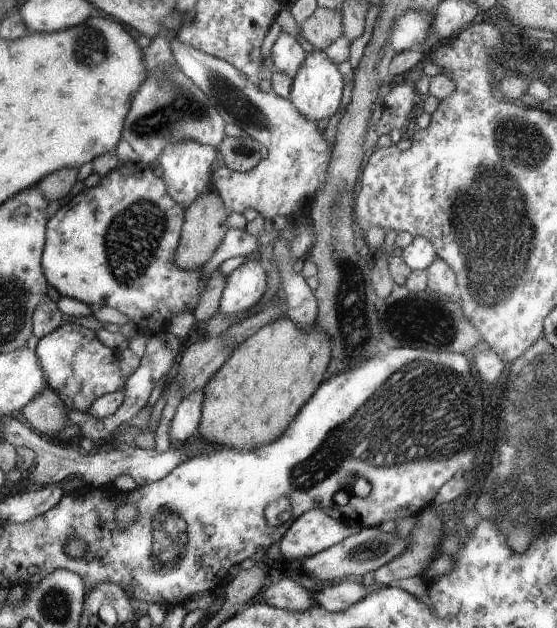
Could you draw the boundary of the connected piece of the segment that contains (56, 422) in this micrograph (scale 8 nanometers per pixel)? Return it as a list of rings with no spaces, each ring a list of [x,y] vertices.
[[[47,386],[41,395],[25,407],[20,416],[39,432],[57,437],[55,433],[69,425],[68,411],[60,392]]]

